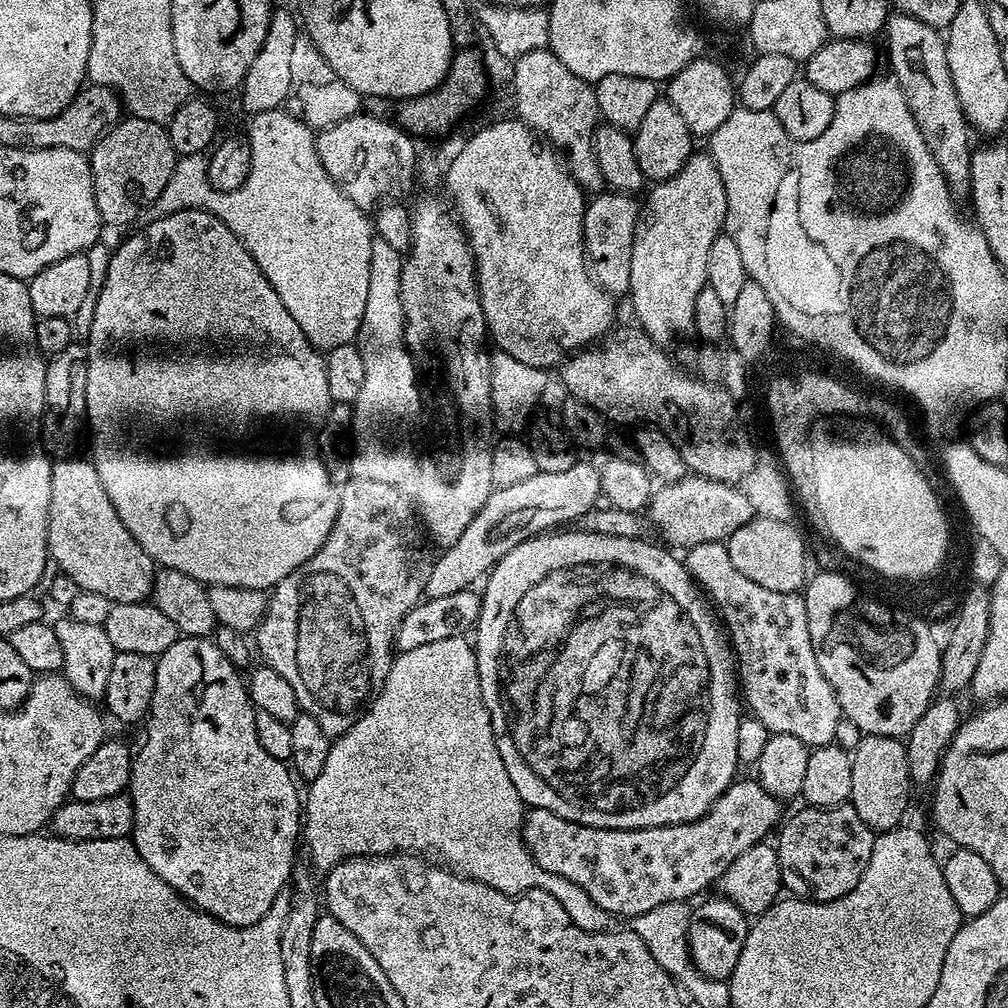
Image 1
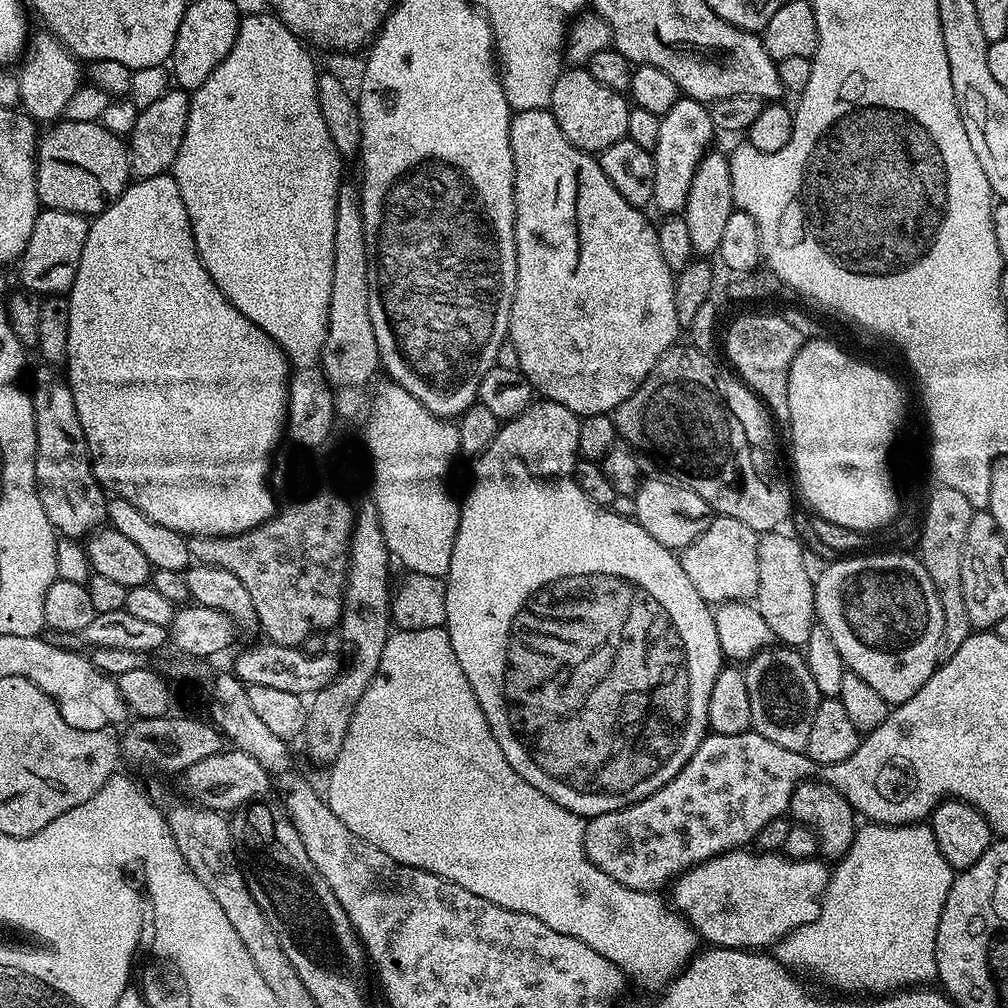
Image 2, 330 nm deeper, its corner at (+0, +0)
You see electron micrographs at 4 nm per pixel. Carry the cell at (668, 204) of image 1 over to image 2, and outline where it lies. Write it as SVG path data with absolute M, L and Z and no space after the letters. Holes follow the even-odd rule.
M676 100L665 116L660 117L658 142L654 149L654 194L652 204L660 214L680 214L684 211L686 194L694 178L694 170L704 153L709 151L714 135L709 109L699 100Z

